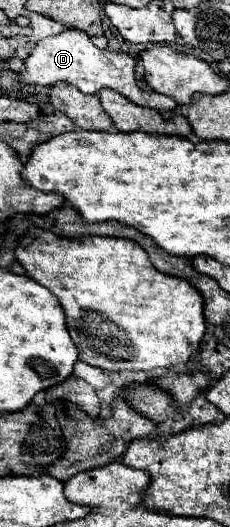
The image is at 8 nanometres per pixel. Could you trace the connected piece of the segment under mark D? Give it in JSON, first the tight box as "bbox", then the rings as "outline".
{"bbox":[20,29,178,111],"outline":[[[66,29],[56,37],[46,37],[36,43],[30,57],[24,61],[26,69],[20,73],[20,81],[28,85],[54,85],[56,81],[68,81],[78,87],[82,93],[98,93],[100,89],[108,87],[124,95],[136,105],[158,109],[158,111],[172,111],[178,107],[176,99],[142,89],[136,81],[134,73],[134,57],[128,53],[114,53],[110,49],[96,49],[90,37],[82,29]]]}

